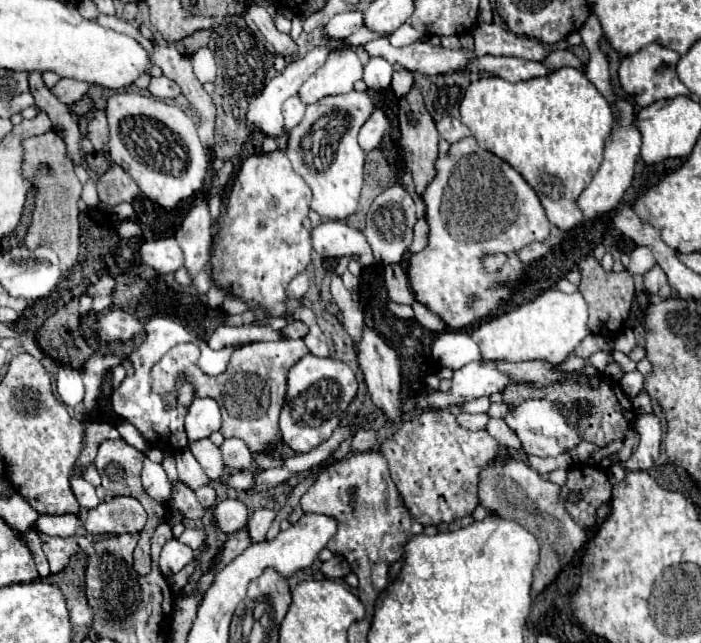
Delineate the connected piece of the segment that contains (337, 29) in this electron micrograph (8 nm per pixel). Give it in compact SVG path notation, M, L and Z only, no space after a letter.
M348 11L332 17L326 25L326 35L330 39L346 39L354 31L358 31L364 25L364 13L362 11Z

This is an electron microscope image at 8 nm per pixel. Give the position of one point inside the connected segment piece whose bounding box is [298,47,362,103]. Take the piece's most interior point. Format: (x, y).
(342, 69)

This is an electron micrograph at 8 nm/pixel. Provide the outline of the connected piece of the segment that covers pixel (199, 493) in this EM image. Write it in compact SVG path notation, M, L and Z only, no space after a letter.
M204 485L204 487L196 489L194 493L196 493L196 497L198 497L200 505L202 505L206 511L208 511L208 509L214 509L214 507L216 507L216 491L214 491L210 485Z

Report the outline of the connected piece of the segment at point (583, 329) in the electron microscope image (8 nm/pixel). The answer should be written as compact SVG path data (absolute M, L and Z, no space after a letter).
M548 289L534 301L528 301L512 311L506 311L490 321L480 323L472 333L478 343L482 359L494 361L564 361L580 341L590 333L588 329L588 305L582 293L562 293L558 289Z

